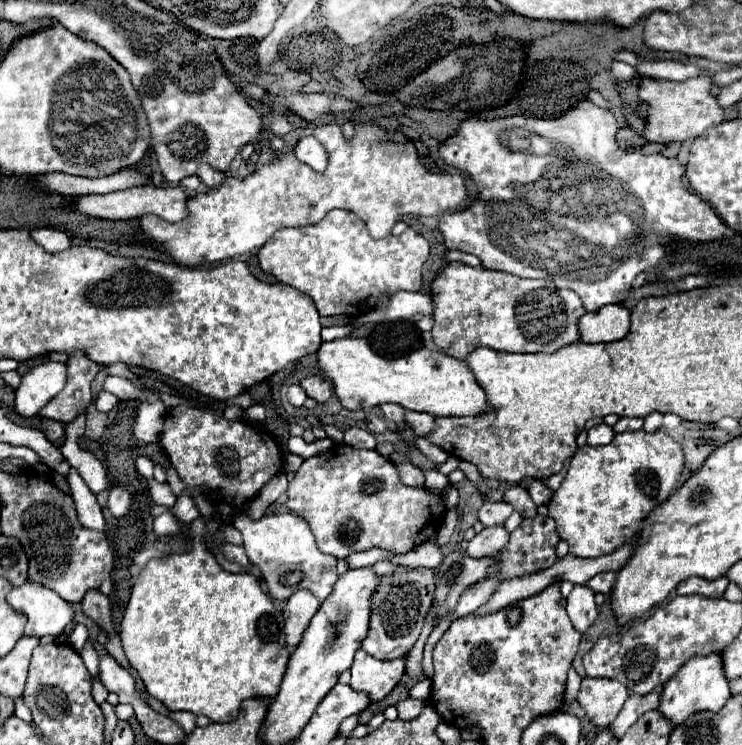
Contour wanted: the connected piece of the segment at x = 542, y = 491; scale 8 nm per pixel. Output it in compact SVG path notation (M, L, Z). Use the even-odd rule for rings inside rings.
M534 480L534 482L530 484L528 492L530 492L530 496L532 496L532 500L534 500L536 504L546 504L546 502L550 500L550 496L552 496L552 490L546 488L540 480Z

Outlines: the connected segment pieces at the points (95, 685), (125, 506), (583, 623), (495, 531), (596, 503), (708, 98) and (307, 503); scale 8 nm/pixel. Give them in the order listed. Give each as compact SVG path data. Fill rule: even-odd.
M92 678L92 698L96 700L96 704L106 702L106 698L108 698L108 690L104 688L104 684L100 684L98 678Z
M112 488L110 496L108 496L108 510L114 518L122 518L132 510L134 504L134 496L120 490L120 488Z
M576 584L568 596L566 612L574 628L578 628L578 632L584 632L598 616L598 610L594 604L594 592L586 584Z
M494 526L494 528L484 528L480 534L476 534L470 544L466 554L472 558L482 558L482 556L492 556L498 554L510 540L510 534L504 526Z
M644 430L624 432L616 434L608 446L586 444L576 450L566 478L562 480L560 488L552 496L552 502L548 504L548 516L556 522L560 538L570 544L570 554L584 558L596 558L608 554L620 544L628 542L638 532L648 514L676 490L682 466L684 456L680 444L674 442L670 436L666 436L664 432L654 434L648 434Z
M696 76L684 82L668 82L668 80L652 80L640 78L638 96L648 104L648 120L644 138L648 142L684 142L688 138L696 138L712 126L718 126L724 118L724 110L712 94L712 78Z
M336 444L328 452L304 460L296 478L288 486L288 510L304 518L314 536L318 550L332 554L336 558L346 558L352 552L362 552L372 546L392 550L396 554L406 554L420 546L438 530L438 504L440 504L440 524L444 520L442 496L432 494L426 488L408 488L400 484L398 472L390 460L380 456L376 450L354 450L346 444Z

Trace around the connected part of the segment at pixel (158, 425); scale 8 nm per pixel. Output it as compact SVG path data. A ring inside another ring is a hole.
M144 400L137 408L136 420L132 432L142 442L158 442L162 434L162 418L164 418L164 404L162 400L148 402Z

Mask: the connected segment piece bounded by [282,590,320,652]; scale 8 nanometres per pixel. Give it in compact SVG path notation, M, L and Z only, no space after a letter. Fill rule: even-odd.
M298 590L286 600L282 616L284 616L284 632L286 632L288 652L294 652L298 648L298 644L304 636L304 630L308 628L318 606L320 606L320 600L308 590Z

